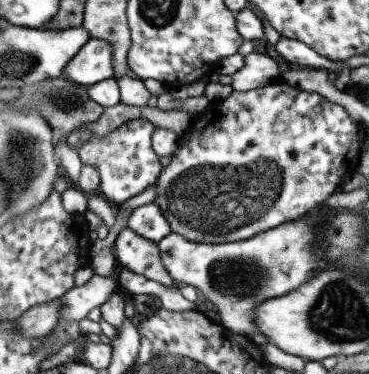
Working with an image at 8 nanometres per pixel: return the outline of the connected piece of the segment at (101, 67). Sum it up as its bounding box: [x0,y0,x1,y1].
[63,38,114,85]

